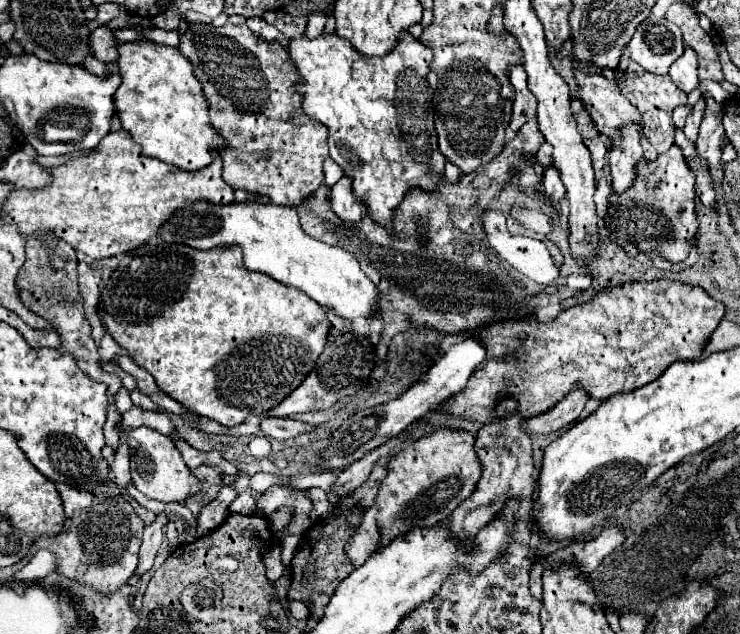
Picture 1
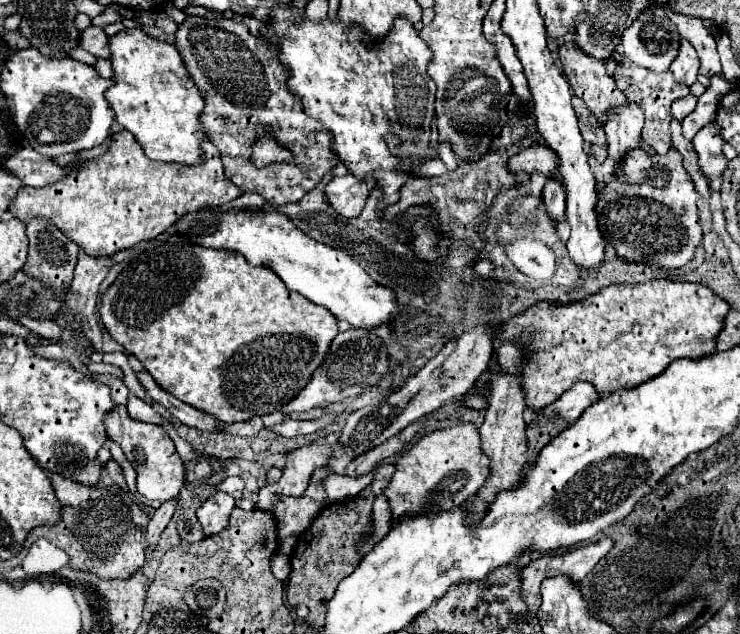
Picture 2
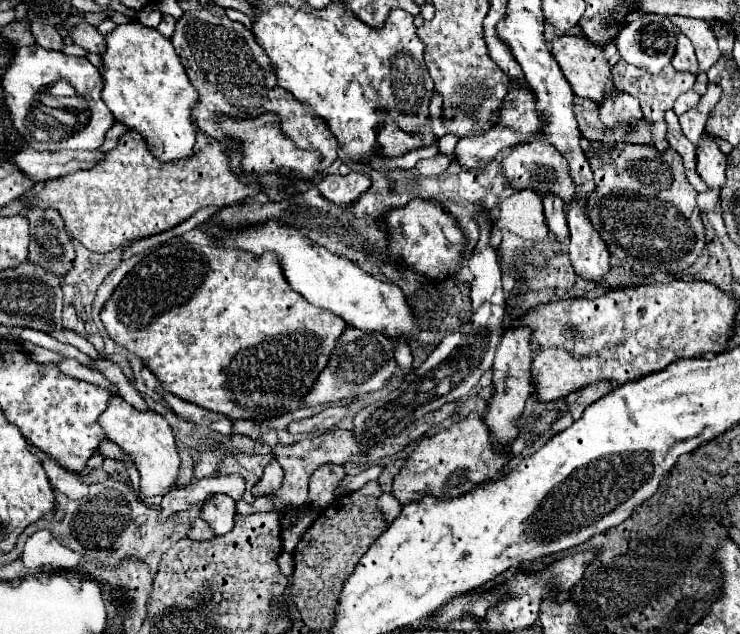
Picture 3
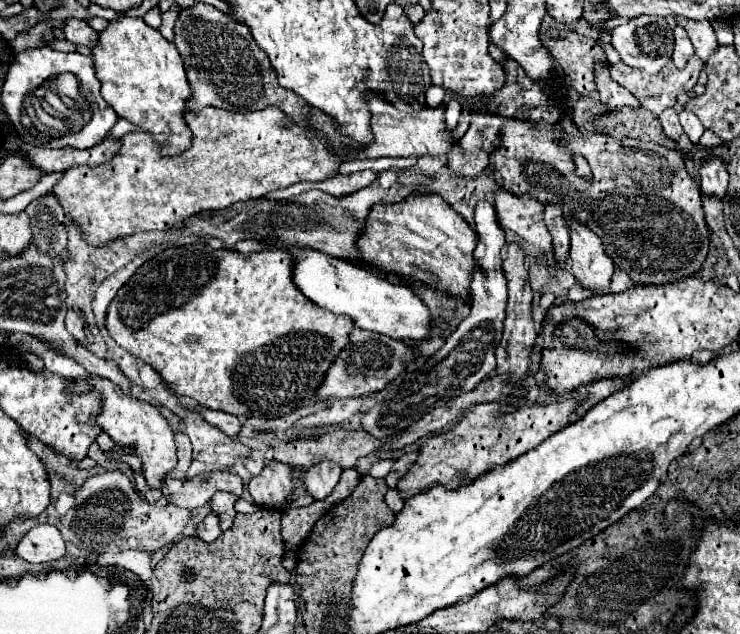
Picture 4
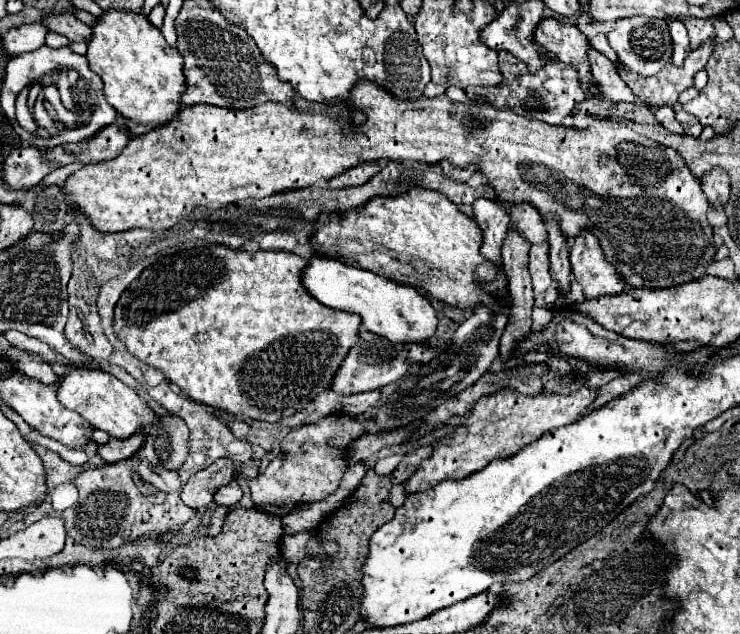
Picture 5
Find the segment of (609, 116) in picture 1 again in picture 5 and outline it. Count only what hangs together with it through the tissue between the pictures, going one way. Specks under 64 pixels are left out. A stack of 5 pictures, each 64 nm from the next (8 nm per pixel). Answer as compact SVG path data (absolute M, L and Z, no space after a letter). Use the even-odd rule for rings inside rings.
M542 18L534 30L534 42L554 54L558 60L576 66L580 82L588 84L592 80L590 62L586 58L590 44L576 24L560 22L556 18Z

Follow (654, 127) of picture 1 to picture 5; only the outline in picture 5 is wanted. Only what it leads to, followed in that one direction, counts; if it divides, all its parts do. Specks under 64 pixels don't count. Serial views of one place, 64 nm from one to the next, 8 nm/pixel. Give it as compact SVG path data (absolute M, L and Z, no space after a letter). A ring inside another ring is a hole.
M708 40L692 50L681 67L675 67L669 62L658 74L648 78L630 72L624 66L618 66L618 72L642 102L652 106L672 106L678 96L692 86L694 74L706 66L708 58L714 52L714 46L716 40Z

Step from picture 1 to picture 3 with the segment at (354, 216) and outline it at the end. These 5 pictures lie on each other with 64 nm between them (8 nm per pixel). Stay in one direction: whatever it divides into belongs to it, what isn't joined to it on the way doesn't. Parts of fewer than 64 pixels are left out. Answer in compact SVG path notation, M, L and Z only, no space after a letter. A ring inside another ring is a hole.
M350 172L348 176L340 174L328 174L314 182L299 181L294 186L289 186L286 193L294 196L295 192L302 192L308 188L318 188L320 194L324 194L328 200L332 200L338 206L352 204L362 192L366 192L372 184L372 178L366 172Z

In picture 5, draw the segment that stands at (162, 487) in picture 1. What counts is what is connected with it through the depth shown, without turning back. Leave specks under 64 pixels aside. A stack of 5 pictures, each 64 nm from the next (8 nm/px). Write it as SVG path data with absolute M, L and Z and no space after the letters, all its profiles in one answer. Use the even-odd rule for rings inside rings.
M82 366L70 368L60 380L58 400L62 402L64 408L78 412L82 418L92 422L94 428L100 428L114 438L128 438L136 430L144 428L146 438L154 436L156 438L154 446L162 452L162 456L166 456L166 448L164 448L166 436L158 428L158 416L148 408L148 404L132 388L120 382L114 374L102 368L82 368Z

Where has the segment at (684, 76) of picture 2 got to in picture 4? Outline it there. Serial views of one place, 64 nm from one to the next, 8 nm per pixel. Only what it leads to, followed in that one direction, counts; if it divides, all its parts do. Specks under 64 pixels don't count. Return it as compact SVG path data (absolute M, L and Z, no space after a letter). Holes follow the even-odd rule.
M674 26L674 54L672 54L672 62L676 64L676 68L684 68L686 60L694 54L692 42L686 34L686 30L682 26Z

